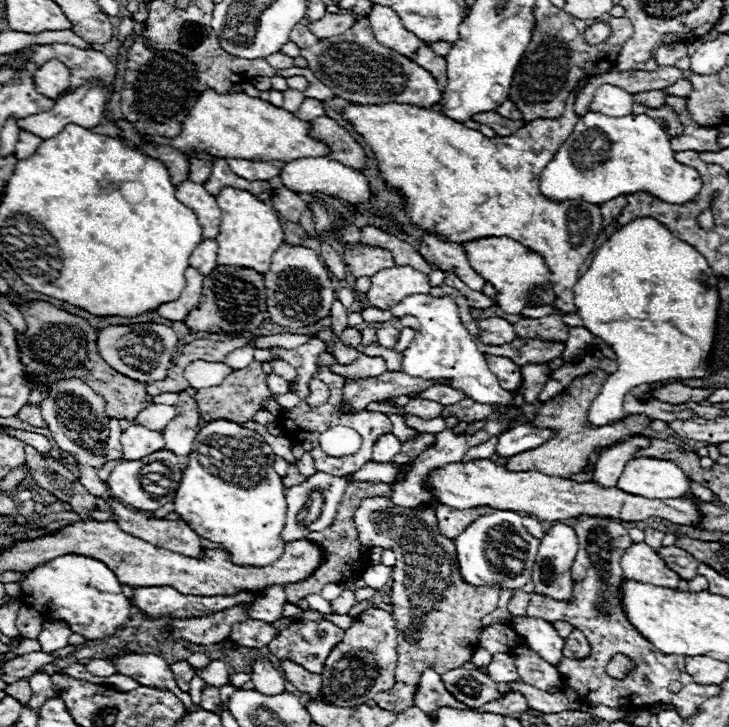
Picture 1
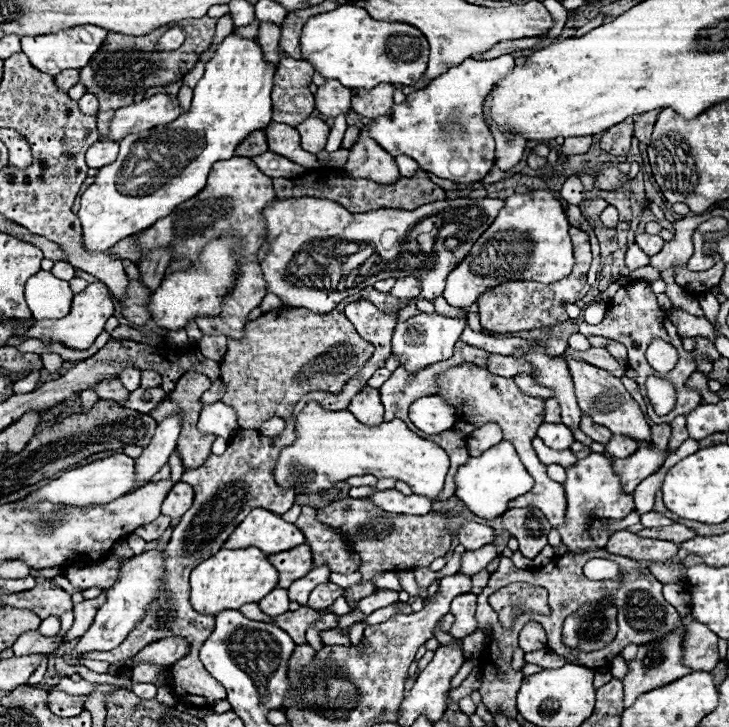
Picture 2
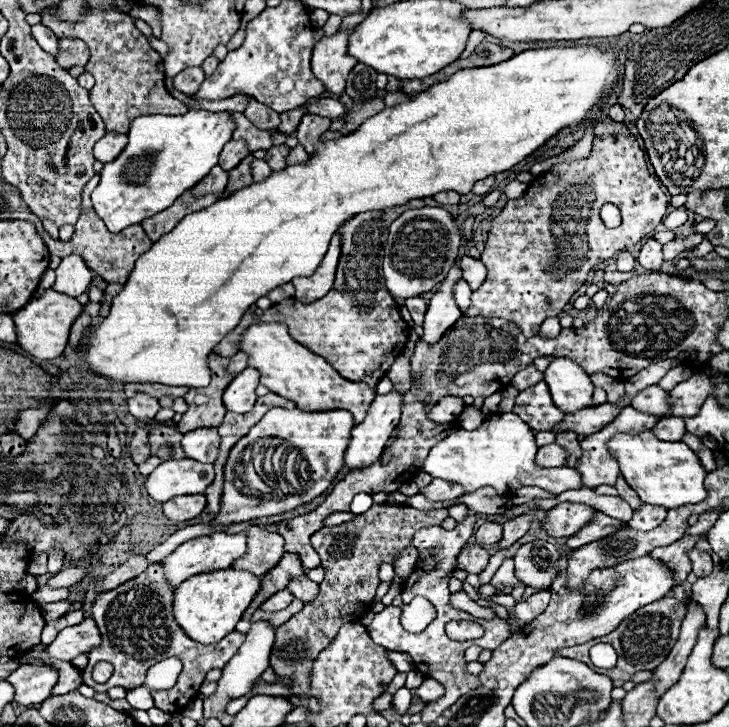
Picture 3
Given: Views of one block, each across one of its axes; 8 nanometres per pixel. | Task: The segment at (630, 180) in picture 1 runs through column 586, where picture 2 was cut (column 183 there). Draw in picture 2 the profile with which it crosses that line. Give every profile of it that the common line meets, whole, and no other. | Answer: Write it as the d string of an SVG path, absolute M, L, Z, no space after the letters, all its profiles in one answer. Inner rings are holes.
M236 34L224 38L206 62L206 72L194 88L190 110L170 124L124 136L116 162L98 168L96 180L80 200L78 216L82 220L84 248L106 252L122 238L150 228L178 204L196 196L206 186L214 162L232 158L234 148L244 138L270 124L274 72L274 66L264 62L256 40L244 40ZM138 140L148 150L146 162L150 166L138 166Z

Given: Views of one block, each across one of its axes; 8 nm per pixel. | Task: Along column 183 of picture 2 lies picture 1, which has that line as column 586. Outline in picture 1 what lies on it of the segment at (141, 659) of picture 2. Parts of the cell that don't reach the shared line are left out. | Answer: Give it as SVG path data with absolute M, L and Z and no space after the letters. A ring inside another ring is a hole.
M572 630L572 634L566 638L564 644L564 656L566 658L586 658L590 654L590 644L586 636L580 630Z

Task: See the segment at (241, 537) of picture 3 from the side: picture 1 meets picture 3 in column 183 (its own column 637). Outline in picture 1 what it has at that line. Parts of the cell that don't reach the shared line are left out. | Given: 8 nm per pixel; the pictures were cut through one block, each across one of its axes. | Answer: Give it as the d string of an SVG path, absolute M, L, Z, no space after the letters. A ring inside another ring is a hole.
M644 542L632 544L624 556L622 556L622 570L630 580L654 584L654 586L666 586L666 588L678 588L680 576L672 572L666 562Z

